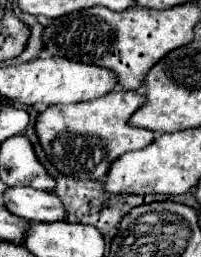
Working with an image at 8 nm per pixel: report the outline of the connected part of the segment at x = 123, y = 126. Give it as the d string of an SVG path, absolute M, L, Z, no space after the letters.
M112 90L96 100L66 104L66 106L48 106L36 118L36 136L40 140L46 158L52 166L72 178L88 178L88 180L104 180L108 172L108 164L130 150L146 148L154 140L154 132L128 126L128 118L136 108L144 104L144 96L140 92Z

